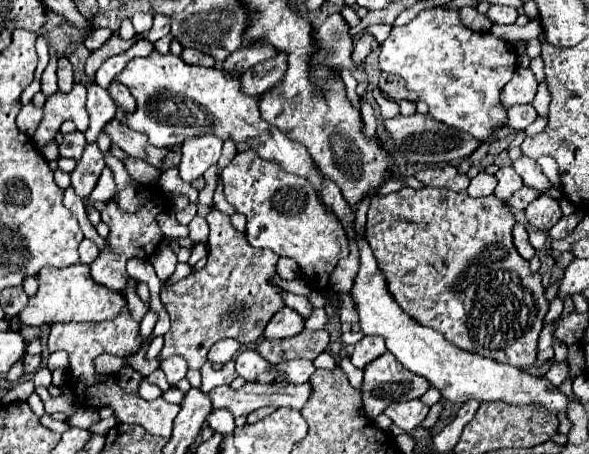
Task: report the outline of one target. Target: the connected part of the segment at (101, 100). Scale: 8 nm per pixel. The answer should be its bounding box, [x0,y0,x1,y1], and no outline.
[86,83,116,143]

